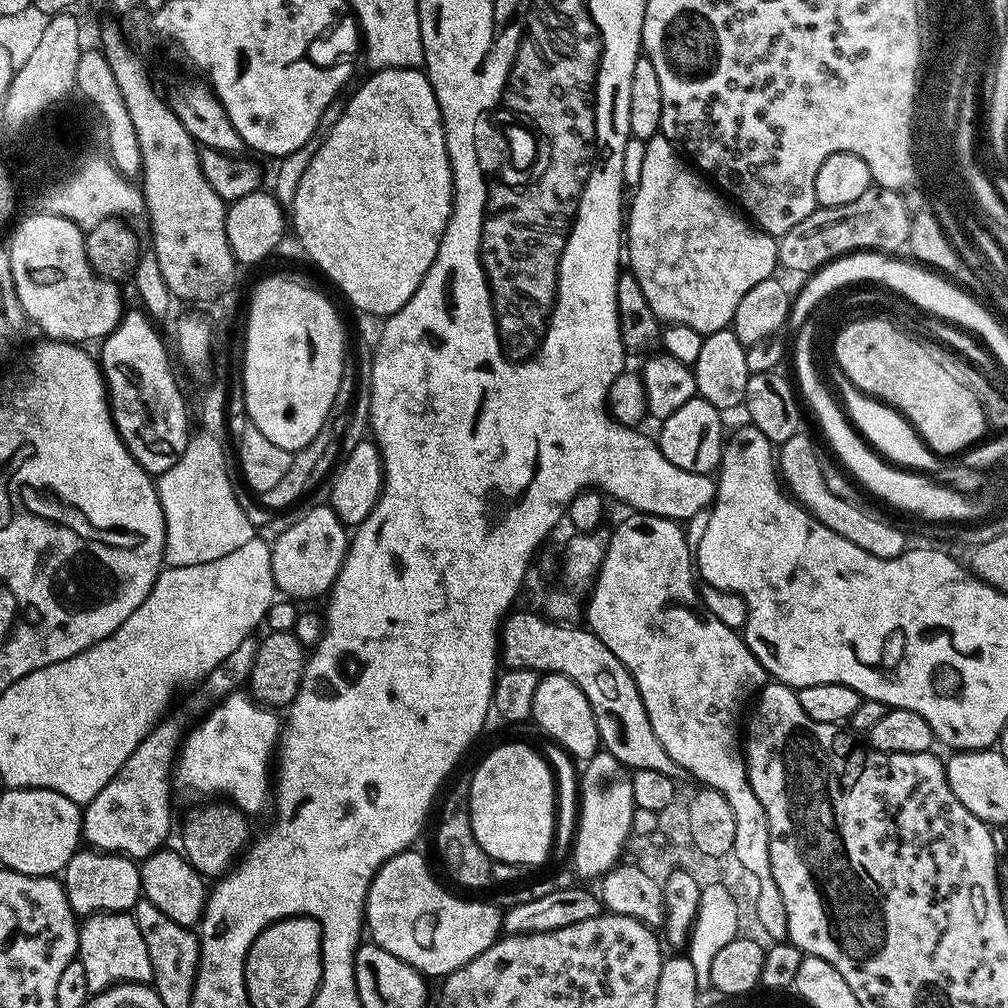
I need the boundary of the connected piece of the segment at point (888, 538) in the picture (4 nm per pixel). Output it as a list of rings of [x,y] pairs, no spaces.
[[[796,432],[794,438],[786,438],[786,442],[778,448],[778,472],[796,503],[805,508],[815,520],[822,522],[822,526],[830,526],[834,534],[842,534],[846,542],[854,542],[854,546],[866,550],[866,554],[874,554],[874,558],[898,558],[902,555],[906,550],[903,530],[863,512],[858,505],[851,504],[846,497],[839,496],[828,485],[828,480],[824,477],[824,468],[816,457],[816,444],[806,432]]]

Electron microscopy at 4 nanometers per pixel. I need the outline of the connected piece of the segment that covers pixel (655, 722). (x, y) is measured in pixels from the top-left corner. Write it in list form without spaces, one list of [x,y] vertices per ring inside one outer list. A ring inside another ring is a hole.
[[[649,512],[628,515],[632,516],[626,517],[616,529],[611,529],[600,574],[586,600],[587,627],[630,670],[642,694],[654,734],[658,734],[658,742],[666,746],[666,754],[670,754],[689,777],[692,775],[701,780],[701,785],[718,790],[728,799],[730,810],[734,810],[731,853],[758,877],[761,897],[771,897],[776,891],[776,883],[770,870],[770,822],[766,822],[766,810],[762,810],[762,802],[758,802],[758,794],[754,794],[748,781],[746,752],[742,747],[742,721],[750,701],[766,683],[765,670],[758,658],[754,658],[743,635],[718,622],[700,599],[698,576],[694,571],[694,548],[690,540],[688,544],[687,534],[680,529],[683,527],[675,520]]]

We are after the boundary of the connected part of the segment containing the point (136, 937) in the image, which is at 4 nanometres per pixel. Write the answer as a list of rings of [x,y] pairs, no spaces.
[[[131,911],[96,912],[93,916],[85,916],[79,921],[78,950],[76,955],[86,969],[86,986],[89,993],[104,992],[115,984],[148,984],[152,978],[150,953],[146,951],[146,942],[142,938],[142,930],[138,930],[138,922]]]

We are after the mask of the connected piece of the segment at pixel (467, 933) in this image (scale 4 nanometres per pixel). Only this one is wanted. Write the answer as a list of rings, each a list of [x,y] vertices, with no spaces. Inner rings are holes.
[[[416,850],[400,852],[390,858],[374,874],[370,882],[368,897],[364,903],[364,923],[371,943],[377,944],[382,950],[394,954],[394,958],[402,958],[410,966],[414,966],[425,977],[443,978],[454,970],[466,966],[478,954],[482,954],[502,935],[502,912],[484,900],[463,900],[452,892],[447,892],[432,877],[428,864],[416,853]]]

